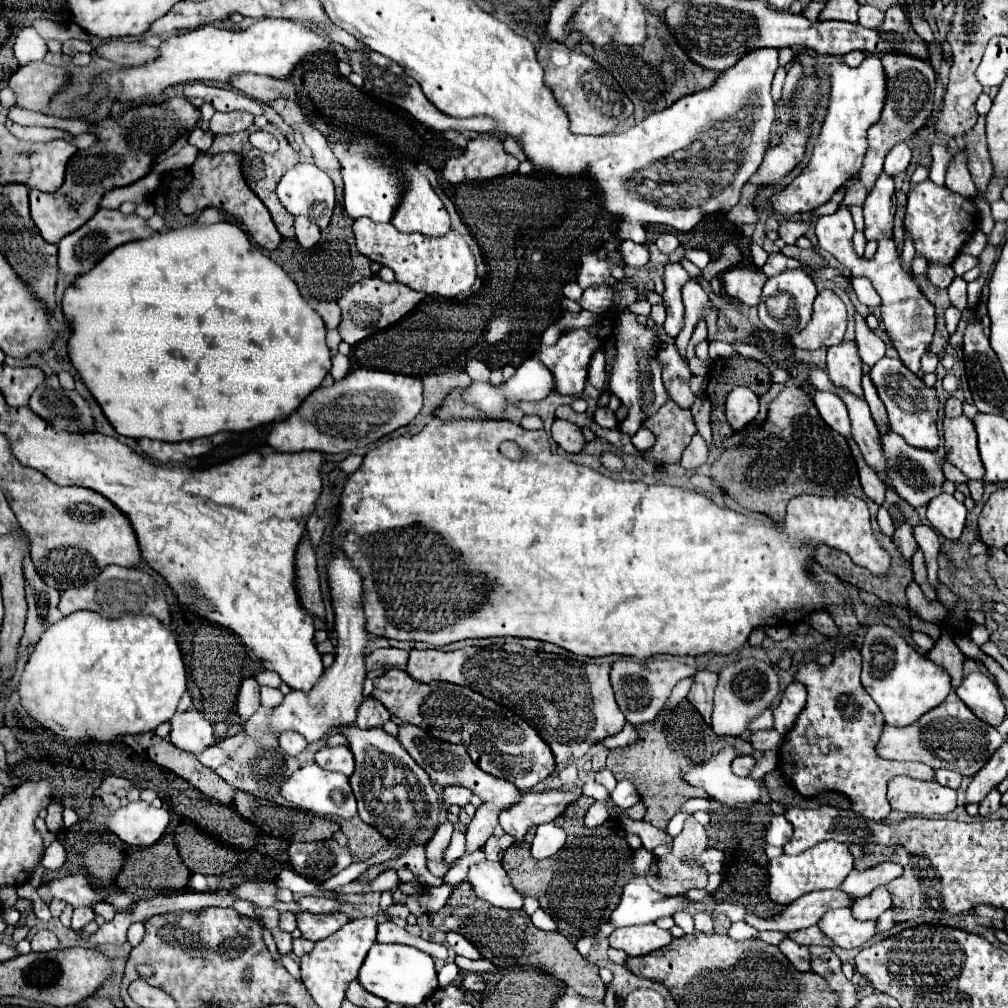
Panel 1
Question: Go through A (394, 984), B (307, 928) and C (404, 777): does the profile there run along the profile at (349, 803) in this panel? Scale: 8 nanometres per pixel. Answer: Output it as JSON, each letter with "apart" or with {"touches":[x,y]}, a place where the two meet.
{"A":"apart","B":"apart","C":{"touches":[354,794]}}

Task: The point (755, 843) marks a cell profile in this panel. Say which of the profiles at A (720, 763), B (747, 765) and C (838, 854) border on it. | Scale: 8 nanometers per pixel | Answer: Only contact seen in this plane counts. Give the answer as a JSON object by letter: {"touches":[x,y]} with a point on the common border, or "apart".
{"A":{"touches":[734,807]},"B":"apart","C":{"touches":[767,888]}}

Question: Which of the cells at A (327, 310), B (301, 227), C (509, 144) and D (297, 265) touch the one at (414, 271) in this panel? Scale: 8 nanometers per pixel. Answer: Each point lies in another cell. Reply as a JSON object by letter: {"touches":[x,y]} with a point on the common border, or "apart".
{"A":"apart","B":"apart","C":"apart","D":{"touches":[356,244]}}

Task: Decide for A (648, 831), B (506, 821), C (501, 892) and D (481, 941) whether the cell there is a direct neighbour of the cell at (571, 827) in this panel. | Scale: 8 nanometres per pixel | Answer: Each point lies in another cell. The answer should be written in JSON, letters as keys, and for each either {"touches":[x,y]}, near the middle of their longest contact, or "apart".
{"A":{"touches":[622,826]},"B":{"touches":[567,806]},"C":{"touches":[510,880]},"D":{"touches":[565,936]}}

